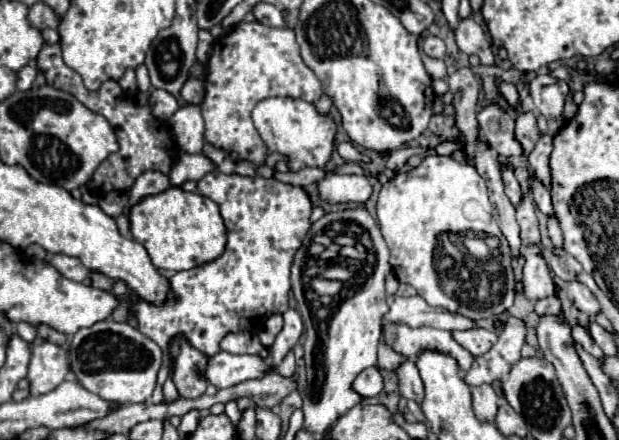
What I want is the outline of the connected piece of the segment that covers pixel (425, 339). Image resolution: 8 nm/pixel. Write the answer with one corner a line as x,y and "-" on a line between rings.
385,322
383,324
383,338
385,342
395,348
397,352
417,358
423,350
435,350
443,352
457,360
459,370
467,372
473,364
473,354
467,352
461,344
457,344
451,336
451,332
437,330
437,328
409,328
403,324

